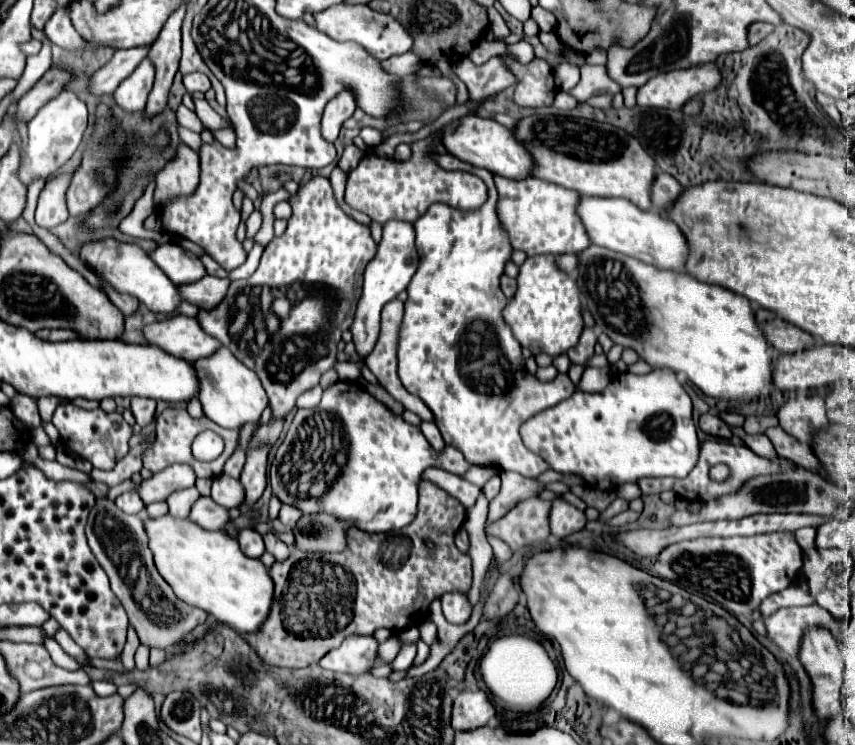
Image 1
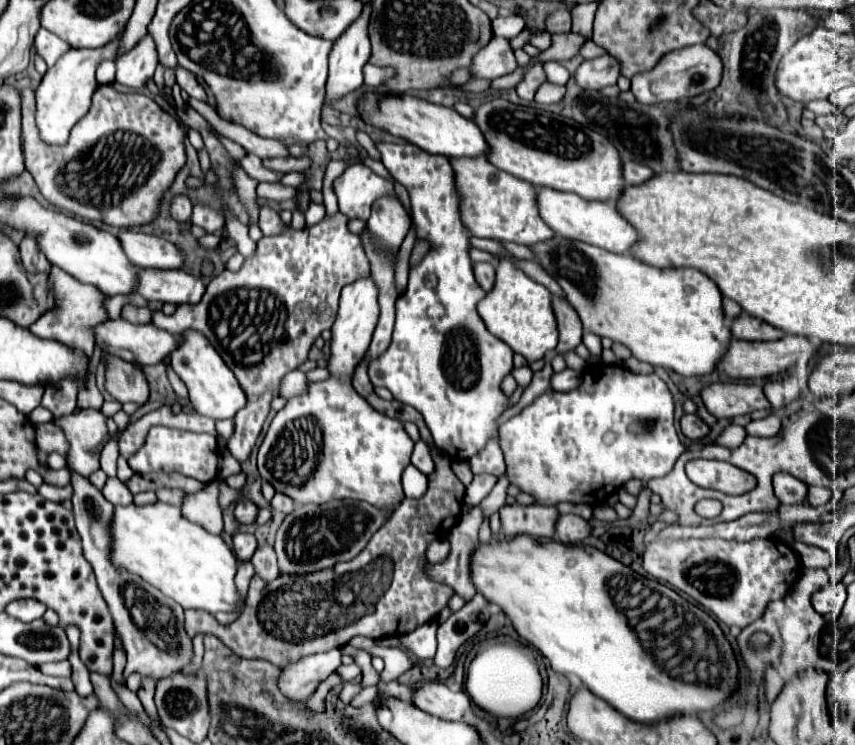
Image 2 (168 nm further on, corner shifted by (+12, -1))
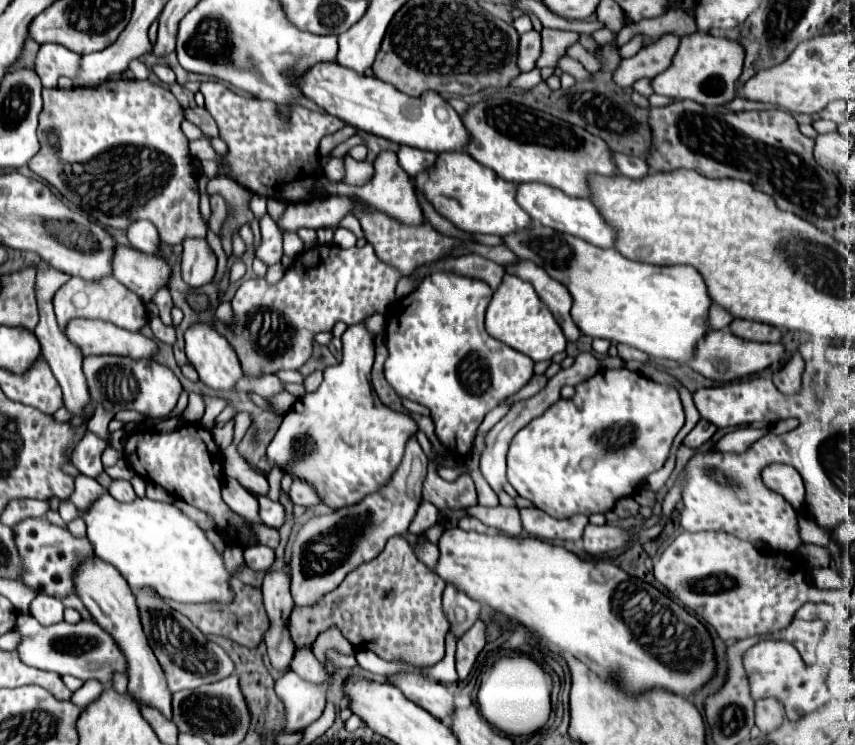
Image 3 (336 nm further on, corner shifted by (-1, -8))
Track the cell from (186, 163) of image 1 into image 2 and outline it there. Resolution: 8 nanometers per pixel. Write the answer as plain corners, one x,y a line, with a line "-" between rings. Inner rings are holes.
185,193
175,195
175,197
171,199
171,203
169,203
169,215
171,215
177,223
187,223
189,217
191,217
191,209
193,209
191,199
189,199
189,195
185,195

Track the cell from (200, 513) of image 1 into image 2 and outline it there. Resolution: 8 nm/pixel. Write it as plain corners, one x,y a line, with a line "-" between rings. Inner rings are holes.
241,501
241,503
235,505
233,515
239,523
253,523
253,519
257,515
257,507
251,501

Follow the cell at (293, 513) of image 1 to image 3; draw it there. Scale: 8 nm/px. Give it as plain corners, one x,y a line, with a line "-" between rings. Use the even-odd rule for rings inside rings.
302,478
292,480
292,486
290,486
288,494
290,494
294,504
302,504
302,506
318,506
318,504
322,504
320,494
316,492
316,488
308,480
302,480

